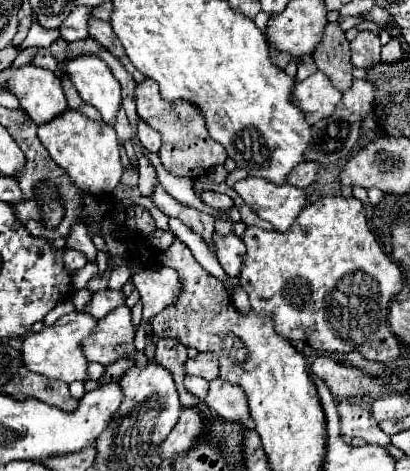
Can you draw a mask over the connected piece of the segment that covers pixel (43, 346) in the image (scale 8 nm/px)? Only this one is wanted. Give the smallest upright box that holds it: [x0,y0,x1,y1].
[23,312,97,384]

